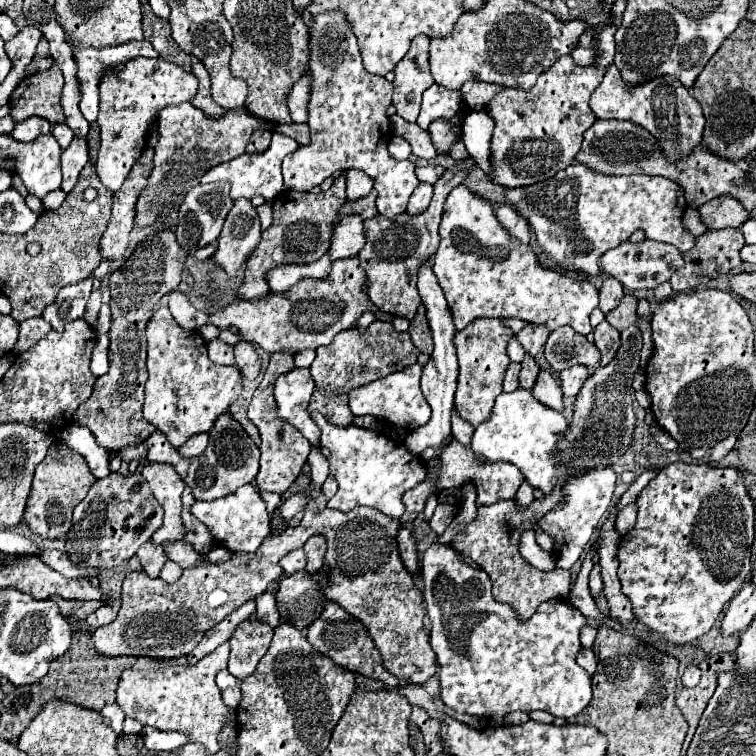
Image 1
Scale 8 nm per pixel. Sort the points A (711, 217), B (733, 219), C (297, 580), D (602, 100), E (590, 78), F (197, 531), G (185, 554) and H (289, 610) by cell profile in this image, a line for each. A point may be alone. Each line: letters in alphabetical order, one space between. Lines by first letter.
A B
C H
D
E
F
G

